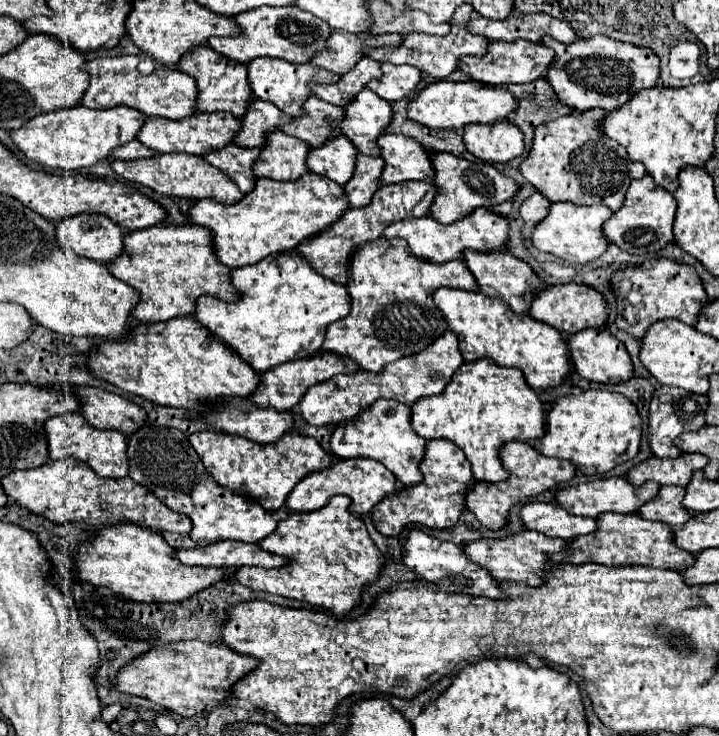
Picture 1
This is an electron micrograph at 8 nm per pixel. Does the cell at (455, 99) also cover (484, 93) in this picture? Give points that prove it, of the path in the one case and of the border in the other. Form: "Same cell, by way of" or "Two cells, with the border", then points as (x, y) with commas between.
Same cell, by way of (468, 90)

